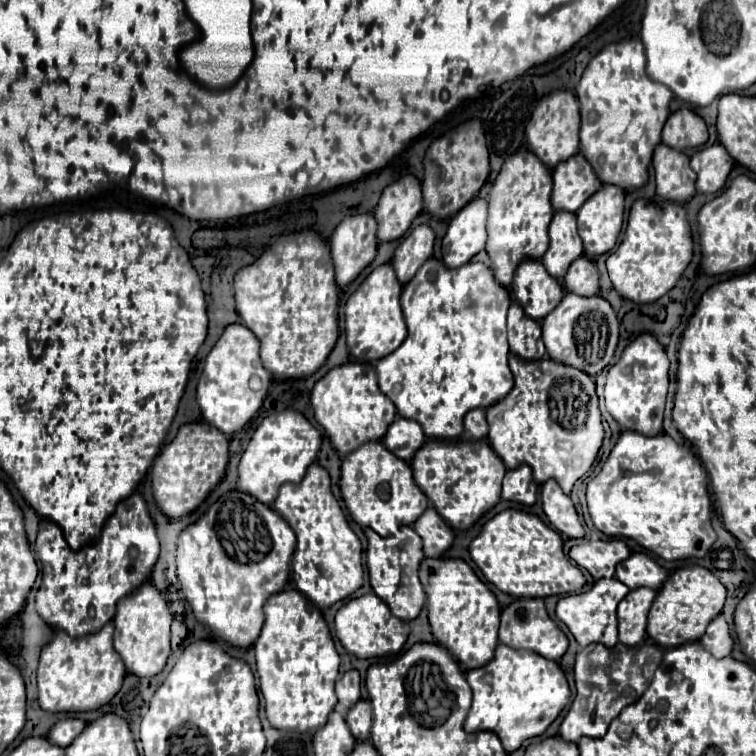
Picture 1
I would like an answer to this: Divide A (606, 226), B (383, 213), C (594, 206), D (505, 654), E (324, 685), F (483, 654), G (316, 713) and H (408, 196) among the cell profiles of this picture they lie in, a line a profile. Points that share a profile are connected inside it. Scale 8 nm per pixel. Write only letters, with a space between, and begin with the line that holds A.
A C
B H
D
E G
F

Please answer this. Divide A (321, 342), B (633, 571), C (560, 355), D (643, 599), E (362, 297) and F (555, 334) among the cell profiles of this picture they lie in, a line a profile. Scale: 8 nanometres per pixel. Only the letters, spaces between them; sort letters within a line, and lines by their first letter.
A
B
C F
D
E

